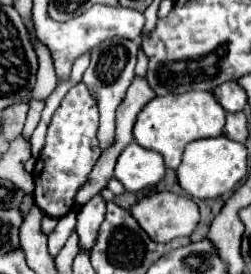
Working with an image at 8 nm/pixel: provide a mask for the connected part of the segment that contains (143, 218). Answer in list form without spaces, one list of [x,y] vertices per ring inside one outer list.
[[[155,192],[151,196],[141,198],[137,204],[131,206],[131,214],[155,242],[171,242],[177,236],[189,236],[199,222],[197,204],[191,198],[177,196],[171,192]]]

